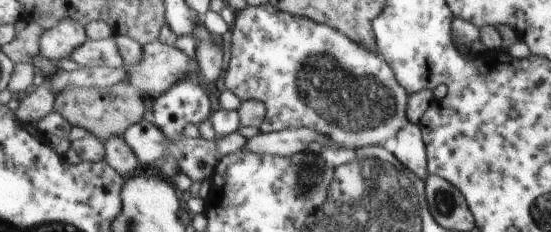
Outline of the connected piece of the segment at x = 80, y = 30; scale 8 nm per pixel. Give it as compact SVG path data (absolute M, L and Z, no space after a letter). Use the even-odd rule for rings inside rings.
M65 18L41 36L41 55L54 61L70 59L75 48L83 46L87 39L86 26L73 18Z

